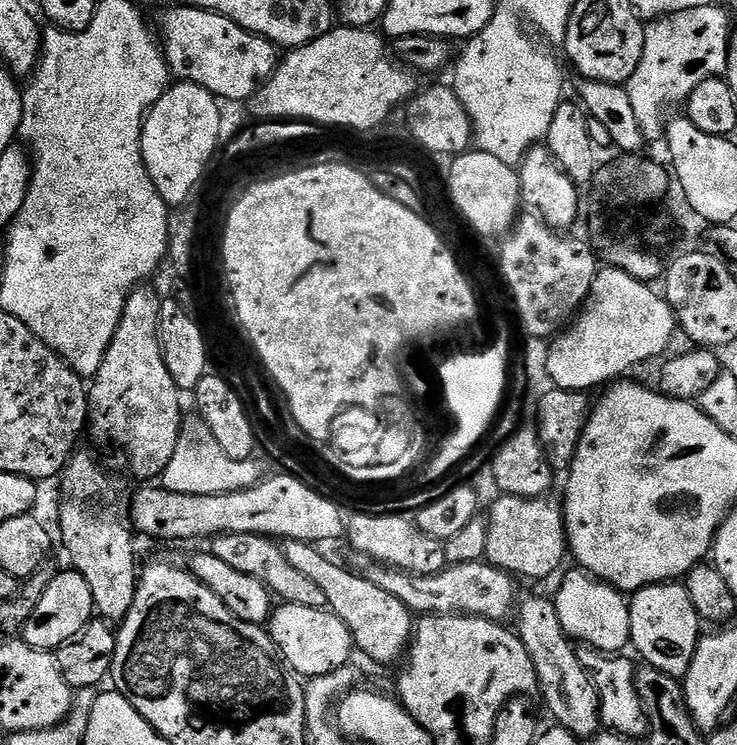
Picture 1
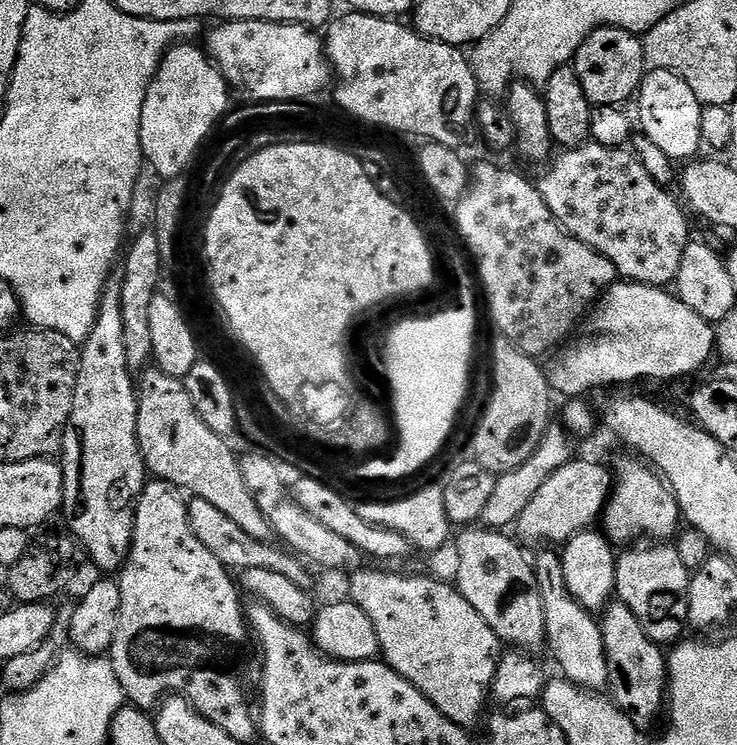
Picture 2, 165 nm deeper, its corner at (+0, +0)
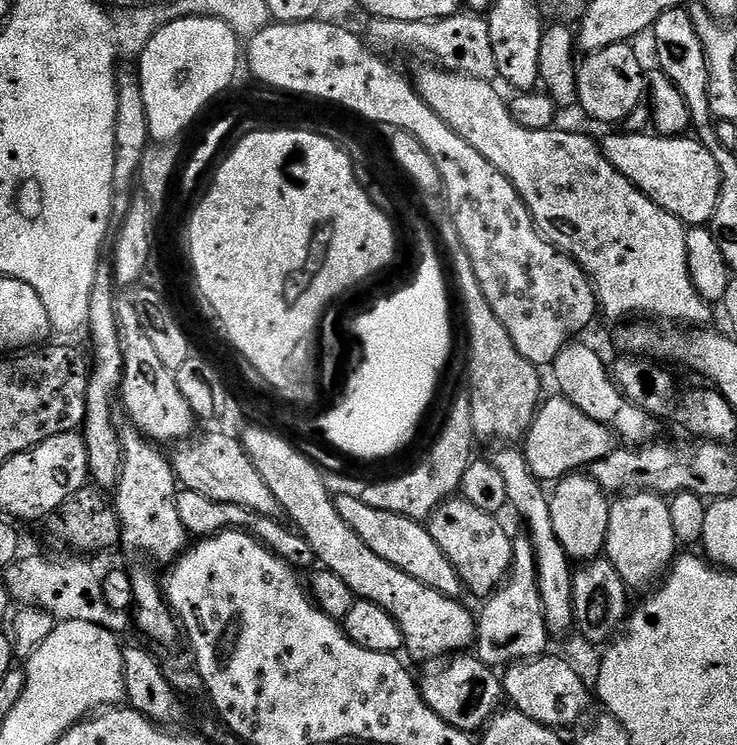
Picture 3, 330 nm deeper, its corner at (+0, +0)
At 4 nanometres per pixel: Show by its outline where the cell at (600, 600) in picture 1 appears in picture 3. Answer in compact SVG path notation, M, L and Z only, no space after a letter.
M588 474L565 476L550 492L550 518L554 522L554 534L562 542L569 560L587 562L603 553L606 534L610 526L610 500Z

